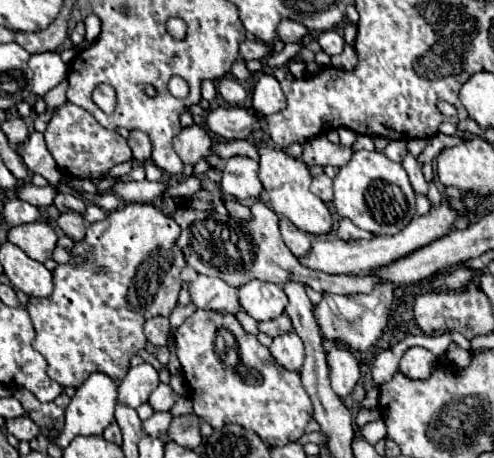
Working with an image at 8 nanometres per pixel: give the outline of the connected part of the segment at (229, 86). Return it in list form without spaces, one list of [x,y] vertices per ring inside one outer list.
[[[224,76],[218,82],[220,96],[230,104],[244,104],[246,102],[246,90],[240,86],[240,82],[232,76]]]

